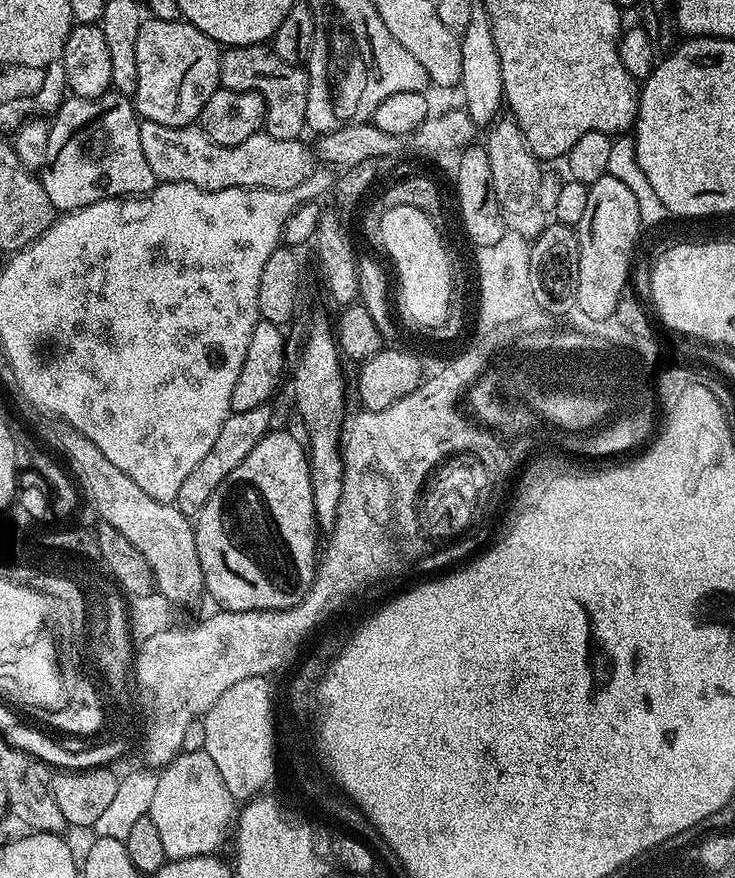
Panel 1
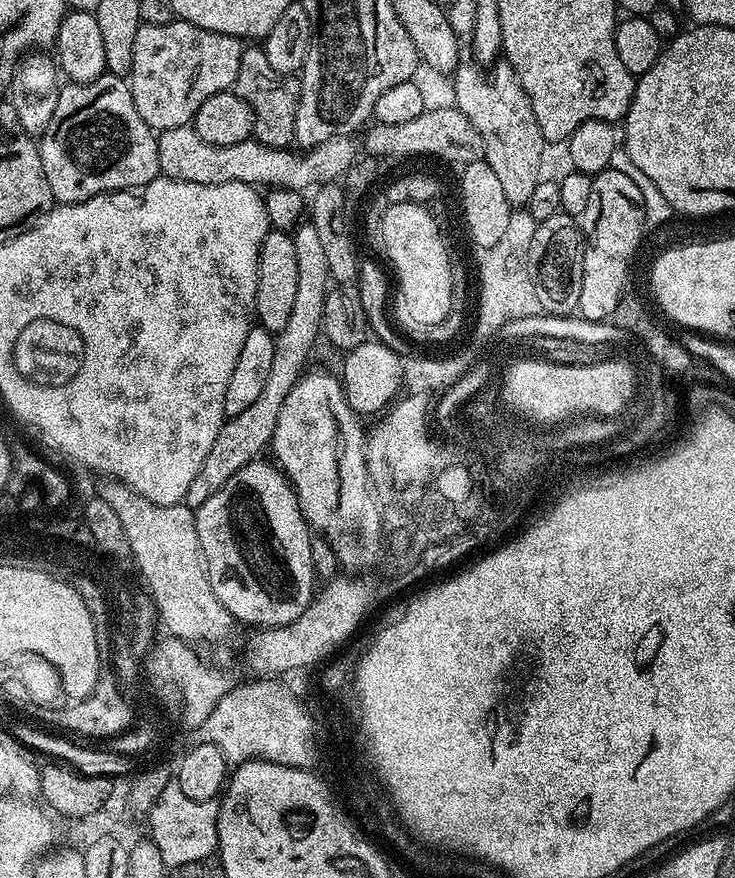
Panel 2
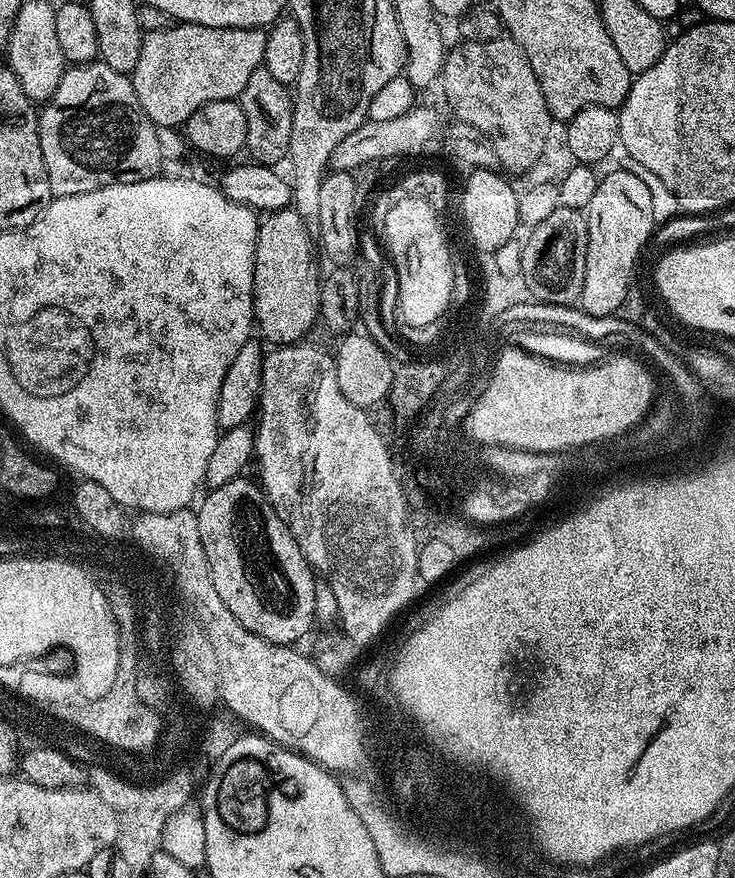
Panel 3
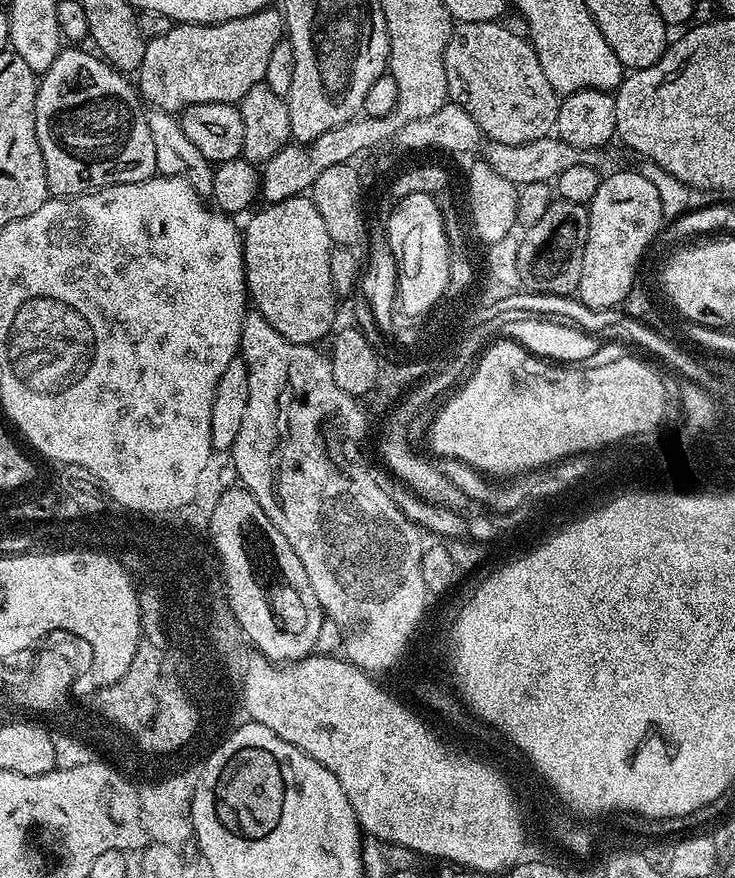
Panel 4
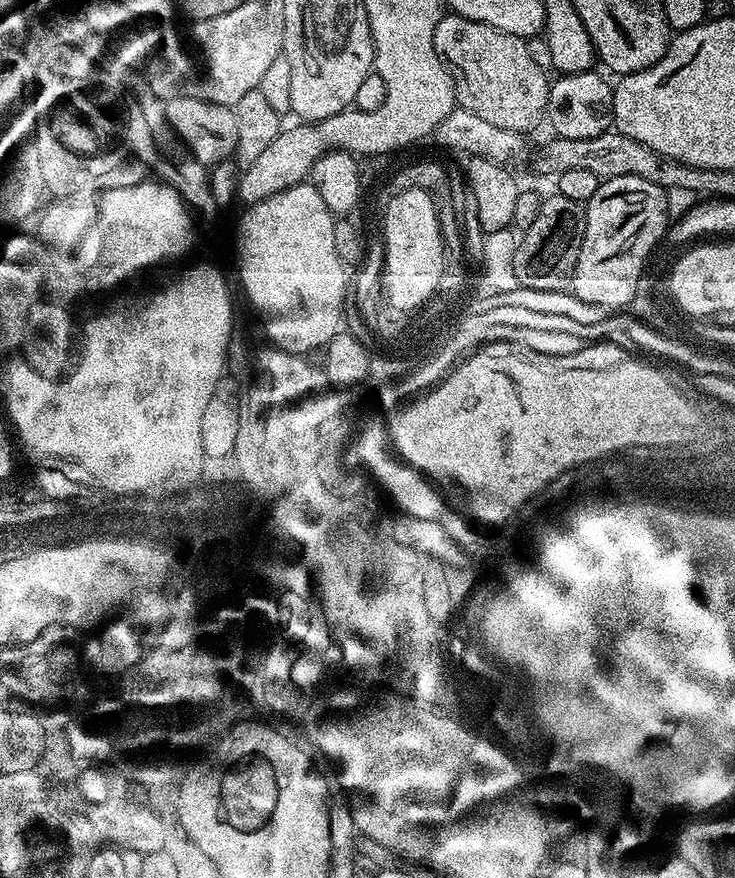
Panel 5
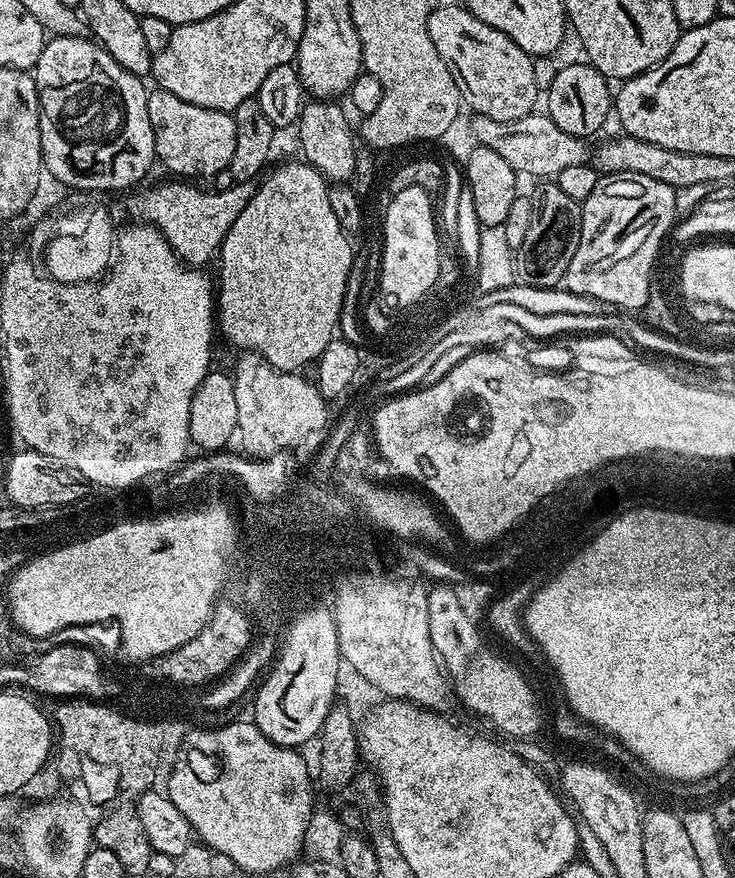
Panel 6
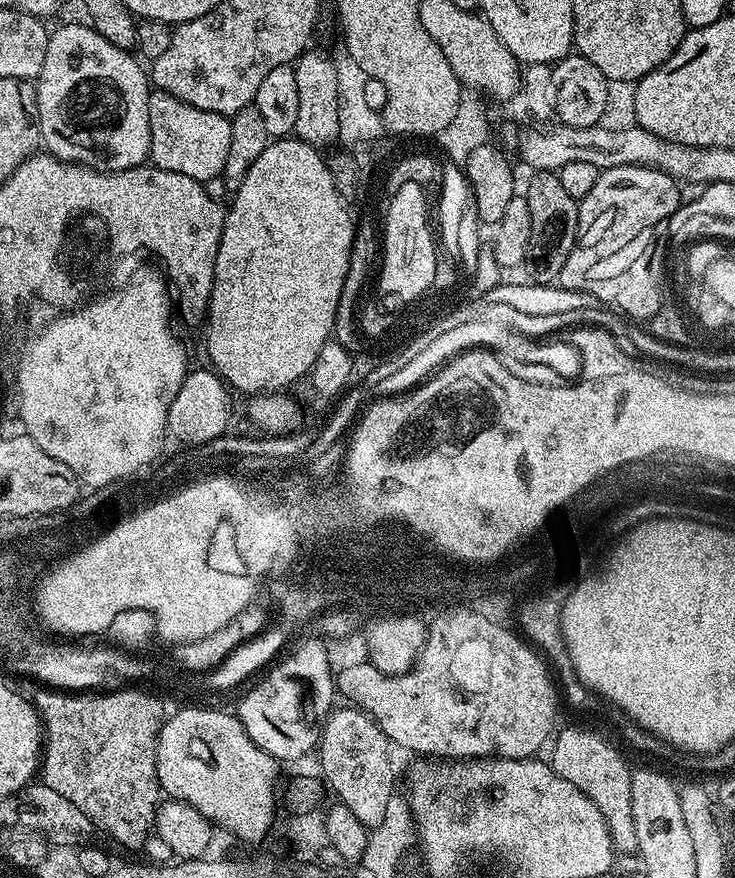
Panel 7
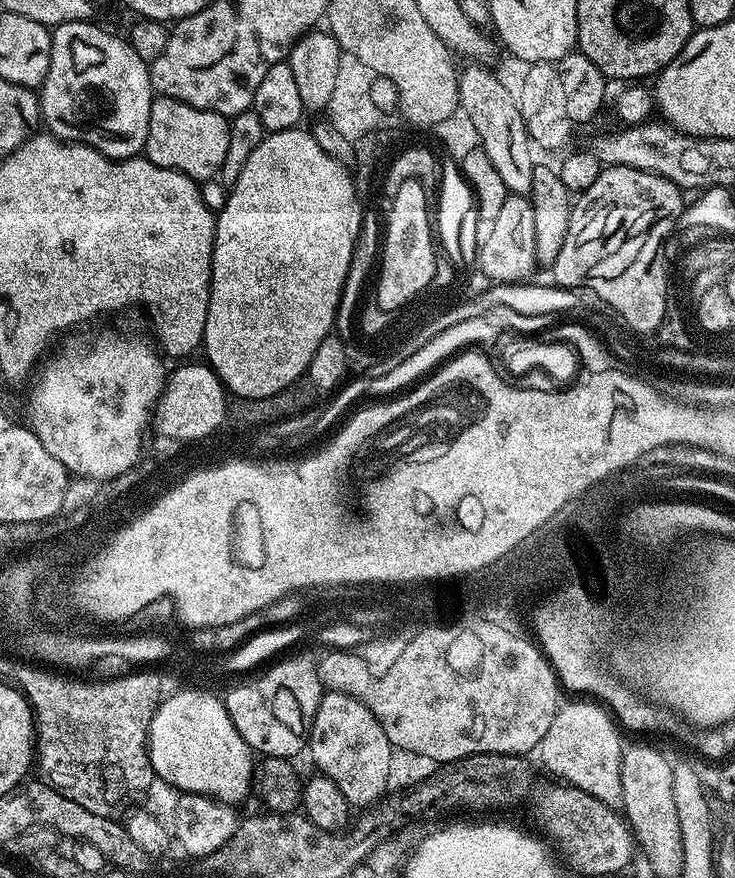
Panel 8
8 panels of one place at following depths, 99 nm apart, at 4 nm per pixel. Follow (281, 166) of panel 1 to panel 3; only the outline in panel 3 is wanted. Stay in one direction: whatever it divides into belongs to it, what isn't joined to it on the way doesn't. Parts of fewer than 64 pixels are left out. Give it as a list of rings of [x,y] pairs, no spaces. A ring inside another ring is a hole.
[[[417,106],[411,108],[402,118],[390,122],[374,122],[367,119],[354,134],[346,134],[338,146],[334,146],[330,164],[337,172],[354,173],[363,163],[378,160],[384,162],[387,156],[408,156],[411,152],[420,152],[440,132],[440,116],[432,108]]]

